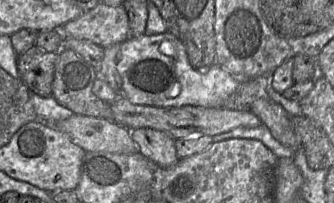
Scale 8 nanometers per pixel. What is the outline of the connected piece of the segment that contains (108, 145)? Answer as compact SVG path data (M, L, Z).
M73 114L54 127L85 151L118 154L138 151L130 130L109 119Z

